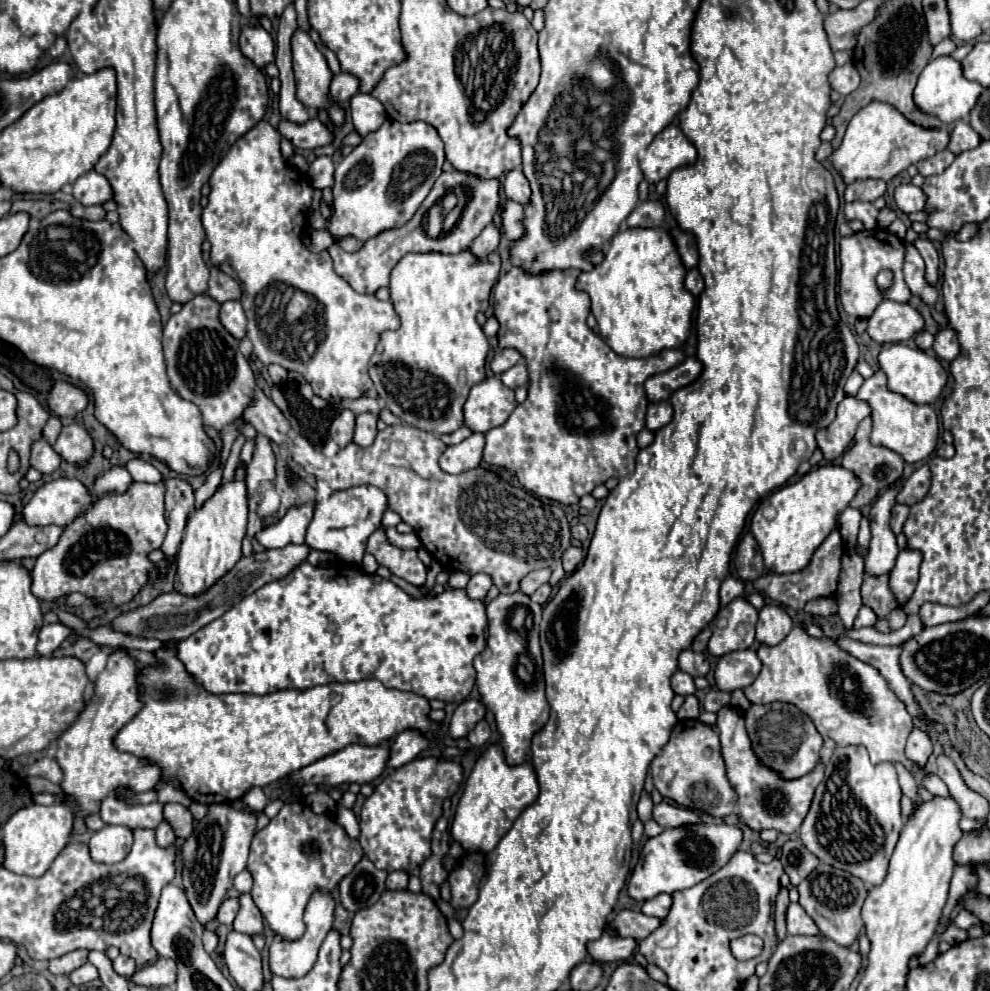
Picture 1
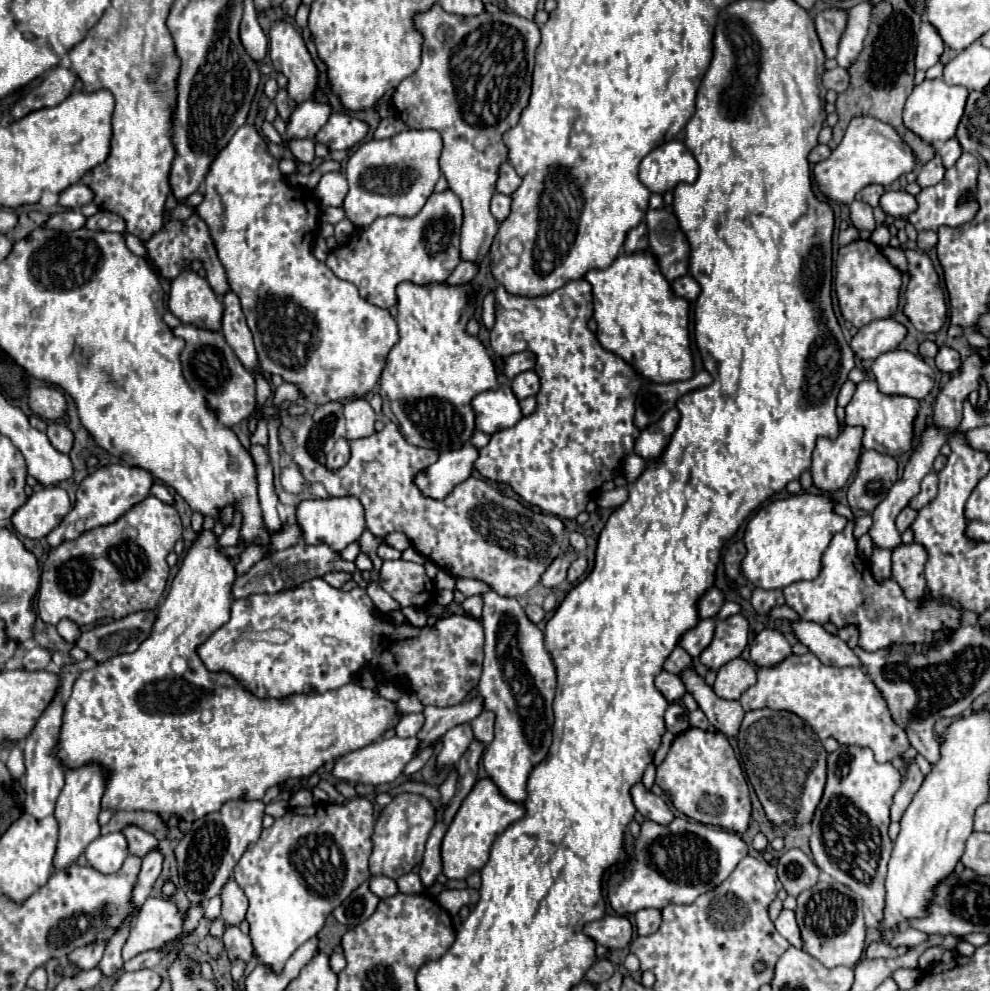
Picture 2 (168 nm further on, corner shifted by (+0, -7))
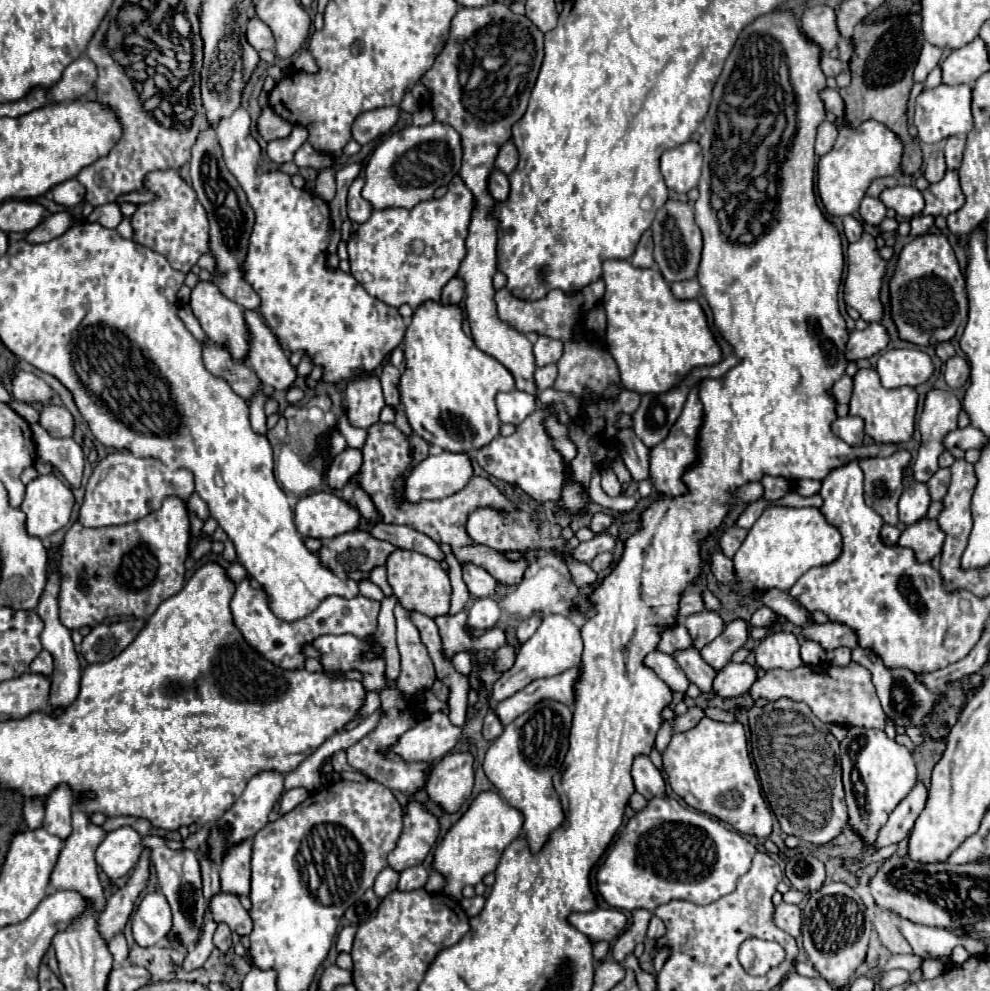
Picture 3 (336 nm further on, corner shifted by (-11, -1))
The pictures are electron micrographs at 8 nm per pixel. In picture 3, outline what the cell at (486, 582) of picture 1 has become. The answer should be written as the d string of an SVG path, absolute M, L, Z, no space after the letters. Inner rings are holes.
M493 597L475 599L475 603L469 609L467 623L475 629L491 629L499 619L499 605Z

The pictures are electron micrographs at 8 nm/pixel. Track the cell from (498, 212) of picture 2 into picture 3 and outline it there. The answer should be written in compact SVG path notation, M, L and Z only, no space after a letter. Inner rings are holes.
M495 169L489 179L489 191L497 201L507 201L507 193L511 191L511 183L507 181L507 177L499 169Z

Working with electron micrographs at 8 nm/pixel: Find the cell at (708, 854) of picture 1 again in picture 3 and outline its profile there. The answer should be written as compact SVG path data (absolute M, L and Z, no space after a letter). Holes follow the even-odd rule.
M653 797L643 811L629 819L619 839L611 843L603 861L597 865L597 891L611 907L621 911L655 911L659 905L669 903L671 899L685 899L695 905L709 905L711 901L717 901L719 897L735 889L739 875L747 871L755 851L757 849L751 841L747 841L741 833L737 833L723 821L681 805L671 797Z

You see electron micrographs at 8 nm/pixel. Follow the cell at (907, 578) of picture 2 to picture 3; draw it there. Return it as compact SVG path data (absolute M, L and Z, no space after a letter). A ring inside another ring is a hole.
M921 519L915 525L909 525L899 537L899 545L911 549L919 563L937 557L941 553L943 541L945 541L945 533L939 529L935 519L933 521Z

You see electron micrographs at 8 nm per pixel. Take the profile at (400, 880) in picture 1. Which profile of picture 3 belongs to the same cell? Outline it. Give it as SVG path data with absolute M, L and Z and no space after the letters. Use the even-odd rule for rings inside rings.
M385 867L385 869L377 875L375 885L373 885L373 891L375 891L377 897L383 899L385 895L389 895L391 891L397 889L397 883L399 883L399 873L397 873L395 869L391 869L391 867Z

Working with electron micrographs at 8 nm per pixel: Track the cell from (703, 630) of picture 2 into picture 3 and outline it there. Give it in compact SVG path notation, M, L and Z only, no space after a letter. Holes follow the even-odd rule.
M703 611L689 615L685 621L685 627L689 629L689 635L693 639L695 649L703 649L707 643L711 643L715 637L719 637L725 629L723 619L715 611Z

